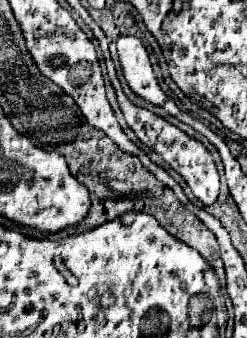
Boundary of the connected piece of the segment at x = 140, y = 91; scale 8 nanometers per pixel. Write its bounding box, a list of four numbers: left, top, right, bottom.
[118,37,166,105]

